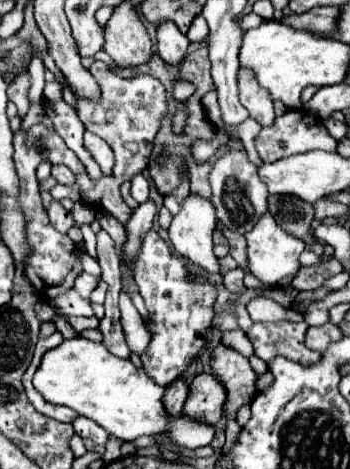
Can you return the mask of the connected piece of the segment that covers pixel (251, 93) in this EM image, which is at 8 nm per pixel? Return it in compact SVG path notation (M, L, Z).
M239 70L239 100L261 126L271 126L275 120L273 100L269 92L257 82L253 70Z

